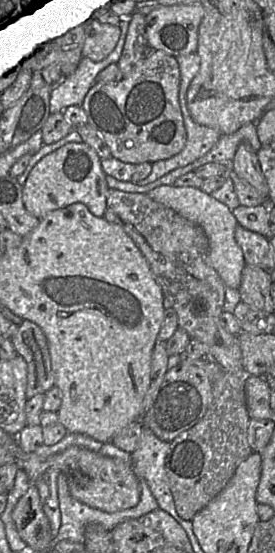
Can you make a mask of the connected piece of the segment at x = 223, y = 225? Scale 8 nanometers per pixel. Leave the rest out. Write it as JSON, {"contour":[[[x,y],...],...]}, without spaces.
{"contour":[[[163,185],[149,191],[147,195],[150,199],[171,208],[203,229],[208,239],[206,263],[218,273],[226,288],[237,289],[246,264],[242,250],[235,240],[235,230],[238,224],[232,210],[199,188]]]}

